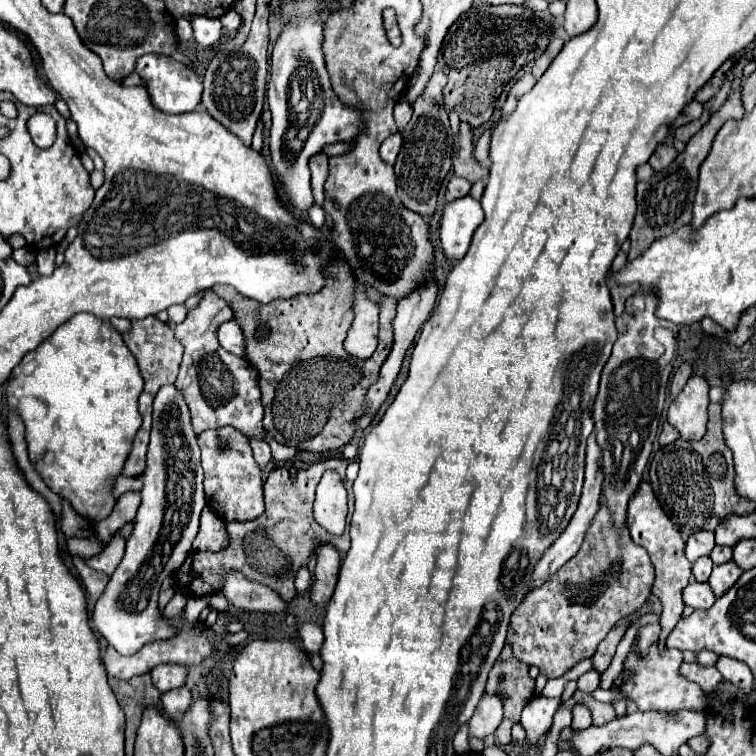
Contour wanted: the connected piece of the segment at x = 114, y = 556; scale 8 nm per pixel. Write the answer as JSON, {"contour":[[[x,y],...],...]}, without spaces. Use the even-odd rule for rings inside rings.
{"contour":[[[116,535],[116,537],[106,545],[106,549],[104,549],[100,555],[90,557],[90,559],[84,559],[84,563],[86,563],[90,569],[104,571],[106,575],[112,575],[114,569],[116,569],[118,563],[120,563],[122,555],[124,555],[124,543],[126,543],[126,541]]]}

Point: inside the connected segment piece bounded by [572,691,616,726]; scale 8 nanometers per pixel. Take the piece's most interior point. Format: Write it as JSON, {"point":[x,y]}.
{"point":[602,713]}

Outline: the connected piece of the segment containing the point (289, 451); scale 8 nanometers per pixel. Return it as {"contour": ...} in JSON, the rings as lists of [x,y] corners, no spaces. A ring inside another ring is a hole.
{"contour":[[[266,431],[266,437],[268,437],[268,445],[270,445],[270,449],[272,449],[272,459],[274,461],[278,461],[278,463],[284,463],[284,461],[288,461],[288,459],[292,459],[294,455],[298,455],[298,449],[296,447],[290,447],[290,445],[282,445],[282,443],[276,443],[274,441],[274,437]]]}

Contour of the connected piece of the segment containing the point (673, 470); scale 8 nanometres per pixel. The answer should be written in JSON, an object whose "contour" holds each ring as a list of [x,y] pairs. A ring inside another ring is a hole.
{"contour":[[[710,403],[710,421],[706,435],[696,441],[674,441],[666,447],[662,447],[650,463],[650,483],[652,489],[666,511],[666,515],[672,519],[672,523],[678,527],[684,539],[688,539],[696,531],[714,531],[720,519],[728,515],[748,515],[754,513],[752,501],[746,497],[740,497],[734,487],[734,463],[732,463],[732,451],[724,443],[722,433],[722,421],[720,421],[720,403]]]}

